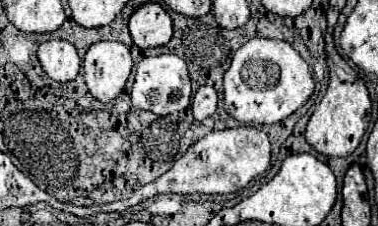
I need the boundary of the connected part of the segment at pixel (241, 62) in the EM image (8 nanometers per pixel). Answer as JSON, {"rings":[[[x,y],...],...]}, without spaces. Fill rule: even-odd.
{"rings":[[[252,38],[236,50],[224,74],[224,110],[242,124],[276,124],[304,106],[314,94],[314,80],[306,60],[282,40]]]}

